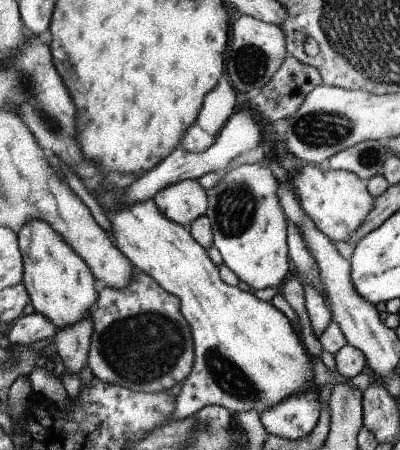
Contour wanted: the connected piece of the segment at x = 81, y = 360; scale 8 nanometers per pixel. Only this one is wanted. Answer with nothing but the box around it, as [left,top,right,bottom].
[53,314,93,376]

